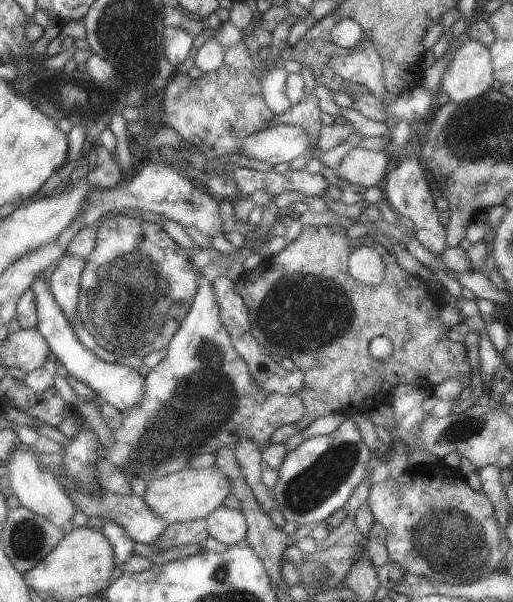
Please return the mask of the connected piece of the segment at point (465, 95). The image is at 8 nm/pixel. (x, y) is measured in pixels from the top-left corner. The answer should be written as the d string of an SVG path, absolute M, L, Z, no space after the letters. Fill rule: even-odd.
M466 40L456 50L454 59L449 63L447 70L444 72L441 89L448 94L451 99L450 102L469 102L490 93L497 79L491 49L486 44L481 44L481 42Z

